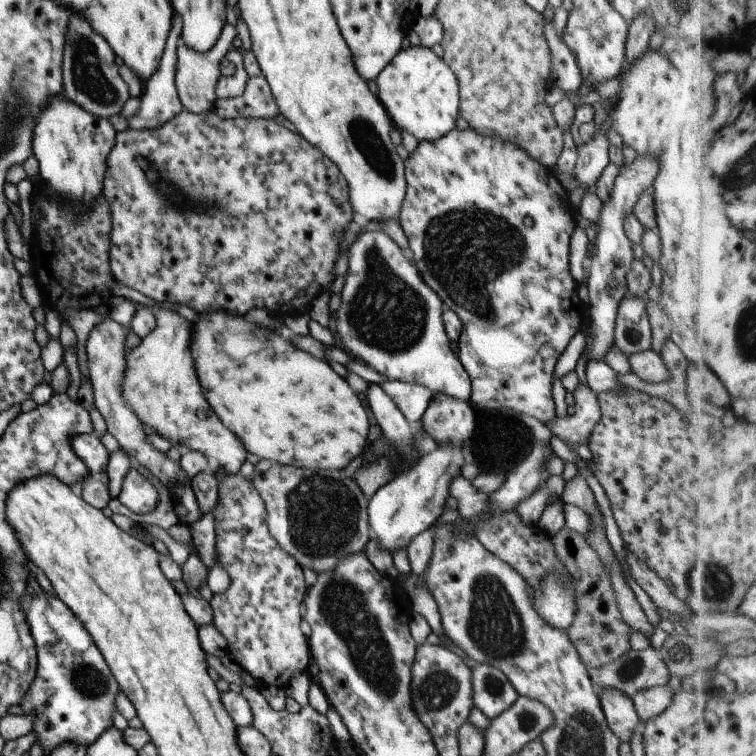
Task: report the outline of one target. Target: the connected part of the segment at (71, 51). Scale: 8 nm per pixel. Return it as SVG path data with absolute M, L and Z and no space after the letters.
M67 9L68 18L67 41L64 42L64 60L62 60L63 94L68 100L76 102L80 108L88 110L90 114L109 119L119 115L131 94L128 84L124 82L118 65L116 65L114 51L110 45L92 30L92 26L82 20L74 11Z

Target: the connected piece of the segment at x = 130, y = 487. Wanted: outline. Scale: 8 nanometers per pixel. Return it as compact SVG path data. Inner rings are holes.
M130 467L118 500L135 514L148 514L154 512L159 503L160 494L156 486L144 478L136 468Z

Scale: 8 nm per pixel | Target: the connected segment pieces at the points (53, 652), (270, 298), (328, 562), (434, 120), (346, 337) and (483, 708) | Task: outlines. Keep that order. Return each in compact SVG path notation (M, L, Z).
M46 591L28 593L20 604L35 640L37 671L19 705L24 715L34 714L33 729L44 755L62 746L62 742L88 747L113 724L114 710L117 710L115 697L120 691L118 683L88 630L60 598Z
M215 109L206 114L183 110L162 126L117 132L114 146L106 160L102 195L106 198L112 214L110 272L114 274L114 279L150 296L156 302L186 304L201 314L222 310L232 316L244 317L252 308L266 308L276 317L308 313L315 298L326 292L331 293L330 288L336 280L334 264L340 254L339 245L348 230L349 223L357 219L350 204L346 179L340 174L338 167L315 146L273 120L224 119L215 113Z
M261 459L254 465L254 486L267 508L267 525L272 538L296 558L300 566L316 570L317 573L334 570L334 566L348 554L363 551L369 542L370 530L366 514L366 498L354 480L344 470L304 470L296 466Z
M422 45L400 49L375 81L377 97L400 131L406 130L420 141L433 141L456 129L456 118L460 115L458 79L432 49Z
M382 230L360 234L348 250L348 272L346 284L341 291L342 302L337 310L336 332L344 350L358 361L362 361L390 381L404 381L428 386L434 395L447 394L467 402L471 400L470 378L459 356L450 348L450 338L444 328L442 299L420 276L416 266L404 255L402 249Z
M490 664L471 667L474 707L489 719L500 716L519 697L506 675Z

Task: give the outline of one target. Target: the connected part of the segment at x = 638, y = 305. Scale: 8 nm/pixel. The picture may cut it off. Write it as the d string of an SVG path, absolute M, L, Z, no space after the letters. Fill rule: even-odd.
M630 294L620 301L615 320L614 342L616 348L628 357L651 348L653 336L646 312L647 301L646 295L636 298Z

